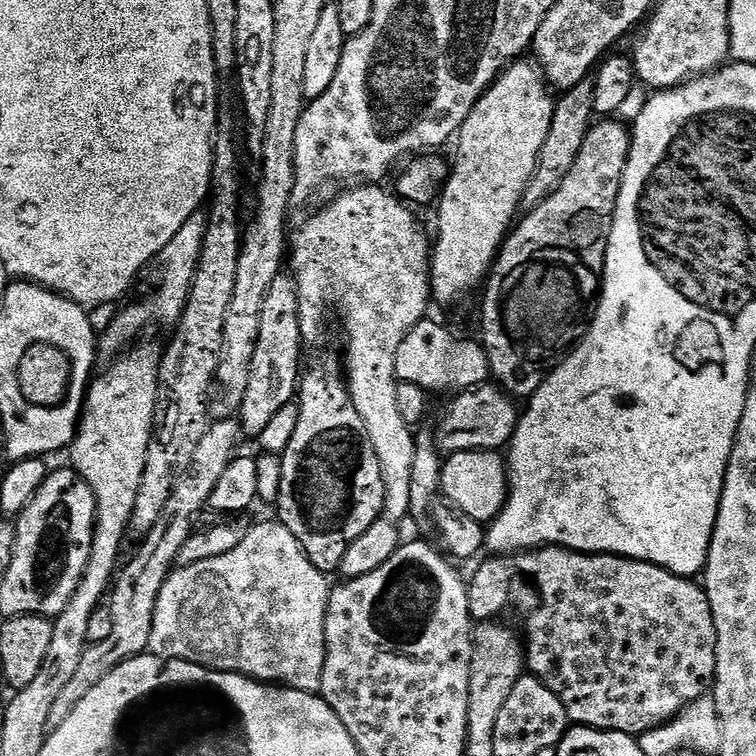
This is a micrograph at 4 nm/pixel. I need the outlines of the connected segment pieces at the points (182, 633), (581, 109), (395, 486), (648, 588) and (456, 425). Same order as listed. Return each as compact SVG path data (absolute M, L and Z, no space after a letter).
M275 519L265 524L252 524L246 538L230 550L230 554L218 554L218 558L206 558L206 562L194 562L185 568L177 567L168 575L168 581L158 594L158 602L154 610L154 630L150 634L148 647L151 655L162 656L165 660L185 660L194 662L211 672L233 672L248 676L251 680L263 680L265 684L279 684L285 688L302 690L303 692L319 693L322 686L322 670L326 662L326 610L328 609L328 593L330 591L329 577L319 572L304 553L304 547L286 530L286 526Z
M591 79L583 80L578 86L567 89L561 96L564 97L555 101L550 134L546 134L546 142L542 142L536 169L524 191L522 204L525 209L537 208L558 188L562 178L570 174L570 166L574 166L574 158L578 158L578 150L582 150L582 142L586 142L588 129L594 123L594 94Z
M352 186L332 200L321 212L316 212L300 229L290 236L290 275L298 286L300 299L300 325L305 341L320 336L328 312L336 311L344 319L344 332L348 335L348 360L346 356L346 383L354 402L354 410L366 422L370 446L378 454L384 483L383 515L400 522L410 513L410 477L414 466L417 437L412 436L413 425L408 424L398 411L398 390L394 358L402 338L420 320L429 315L430 304L430 236L416 221L411 207L399 195L387 192L384 186Z
M533 548L515 554L492 554L485 564L480 564L467 581L468 605L473 621L488 622L496 612L496 600L516 600L520 612L524 615L524 624L528 627L526 636L526 668L531 675L537 676L554 695L566 706L566 714L573 725L585 728L600 728L604 732L621 732L627 736L639 737L651 728L657 728L679 714L688 704L705 695L711 689L716 678L716 627L714 614L708 601L708 593L695 579L679 576L656 564L631 560L625 556L607 554L589 554L575 552L569 548Z
M487 383L480 384L477 388L465 387L457 395L461 396L445 410L444 417L440 420L440 429L434 432L441 453L451 454L466 450L494 452L511 444L518 419L517 401L495 383Z

